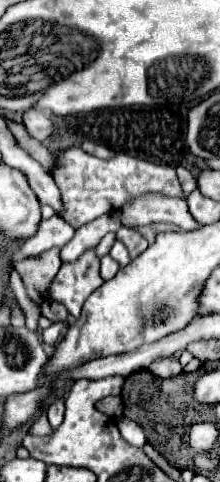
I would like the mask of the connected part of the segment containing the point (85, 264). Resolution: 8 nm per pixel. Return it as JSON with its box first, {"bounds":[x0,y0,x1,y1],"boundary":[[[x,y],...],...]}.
{"bounds":[49,250,103,319],"boundary":[[[89,250],[73,264],[63,264],[55,280],[49,286],[49,296],[63,302],[75,319],[79,318],[83,302],[93,290],[103,284],[99,276],[99,258],[95,250]]]}

